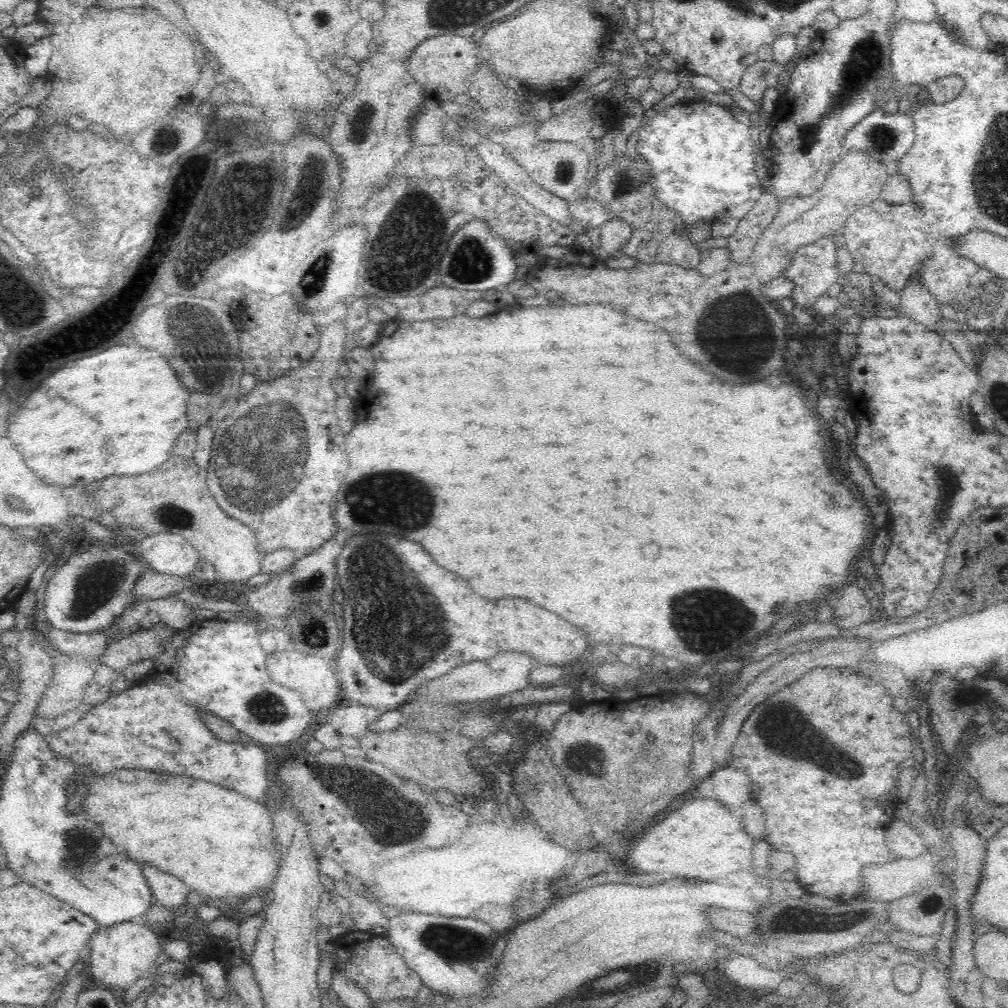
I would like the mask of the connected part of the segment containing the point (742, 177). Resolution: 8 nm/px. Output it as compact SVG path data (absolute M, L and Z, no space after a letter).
M705 100L699 102L680 102L660 110L642 129L639 154L646 158L654 174L652 186L656 198L664 206L675 210L684 224L709 221L720 222L724 218L744 218L754 204L760 200L765 184L756 174L756 154L752 144L752 134L748 122L732 108L726 108Z

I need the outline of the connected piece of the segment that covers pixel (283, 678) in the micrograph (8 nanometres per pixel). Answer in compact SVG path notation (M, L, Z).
M294 648L267 654L266 658L266 671L270 679L289 689L297 690L311 711L335 706L337 700L341 698L341 685L333 661L307 655Z

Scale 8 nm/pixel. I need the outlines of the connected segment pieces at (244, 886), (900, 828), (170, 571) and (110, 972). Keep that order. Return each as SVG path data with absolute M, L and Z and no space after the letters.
M118 770L98 778L98 782L90 788L90 796L84 800L84 812L94 822L102 824L102 830L120 850L128 852L132 860L140 864L150 862L162 872L174 874L184 880L188 888L202 892L196 896L211 900L250 892L254 894L276 880L276 872L280 870L280 850L274 840L268 808L220 784L148 770Z
M904 820L892 822L890 830L886 832L886 846L890 848L890 852L902 858L916 858L924 854L924 844L920 834Z
M152 534L142 540L137 552L146 568L170 576L193 576L201 557L194 546L176 534Z
M126 920L116 926L98 930L90 938L88 948L91 958L90 976L98 985L102 984L104 989L109 988L114 992L128 990L142 976L142 972L148 971L151 966L163 959L158 929L147 922L142 923L138 920Z

